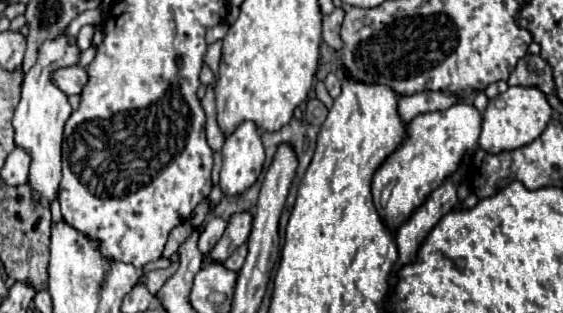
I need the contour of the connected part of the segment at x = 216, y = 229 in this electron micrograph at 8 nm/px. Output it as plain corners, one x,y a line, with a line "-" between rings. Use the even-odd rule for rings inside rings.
215,216
207,220
205,230
203,230
201,236
199,236
199,250
201,250
203,254
209,254
209,252
213,250
213,246
219,242
221,234
225,232
225,224
227,224
227,220
215,218

